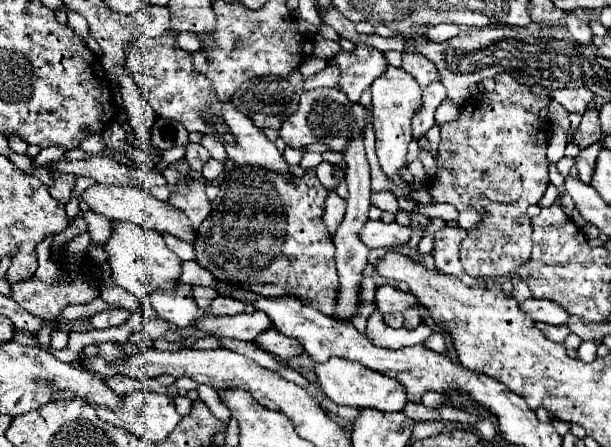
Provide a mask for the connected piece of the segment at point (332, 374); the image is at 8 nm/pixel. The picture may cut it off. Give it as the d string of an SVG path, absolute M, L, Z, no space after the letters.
M330 358L324 364L316 364L316 376L320 382L322 392L336 404L344 406L356 406L356 408L376 408L382 412L402 412L408 404L408 394L404 384L400 384L394 378L388 378L384 374L376 374L372 370L366 370L358 362L348 362L342 358Z

